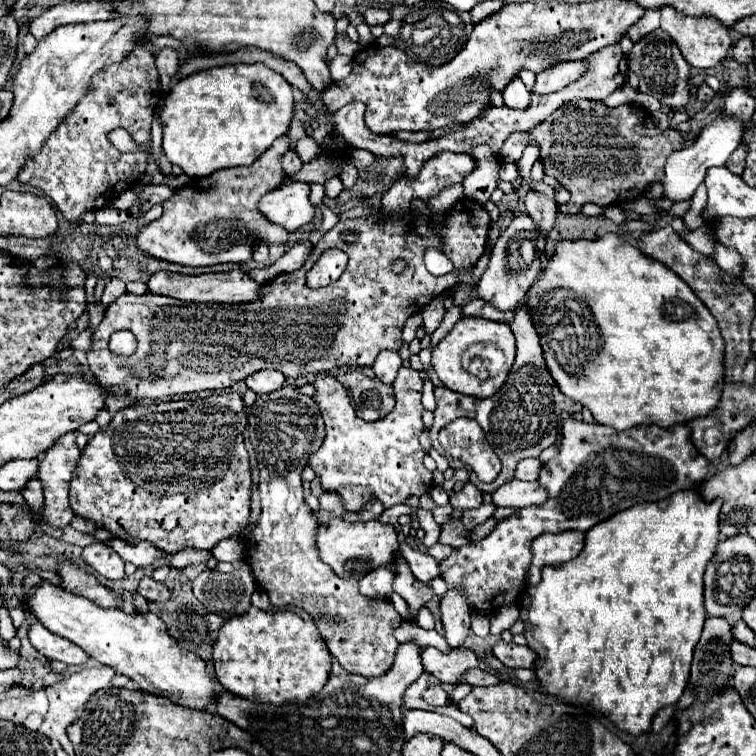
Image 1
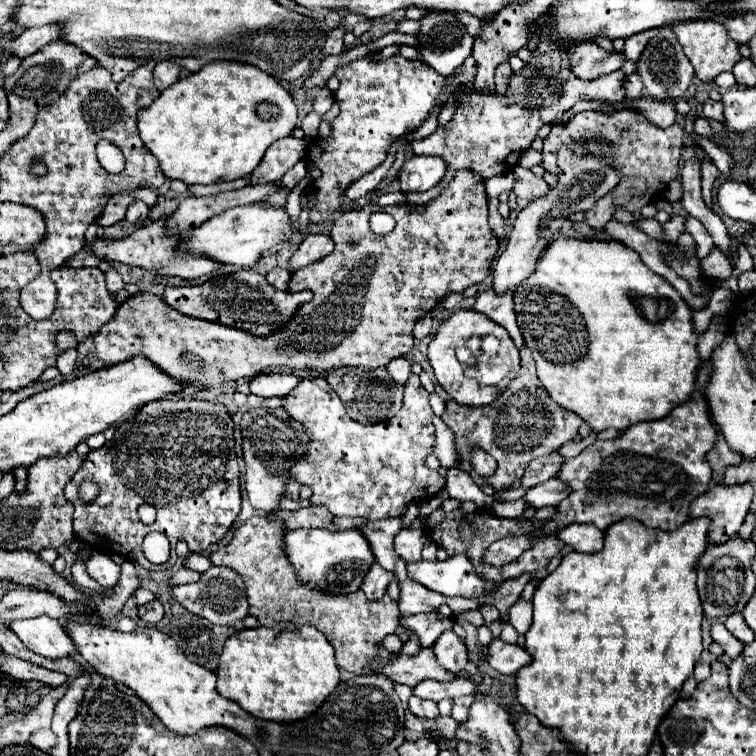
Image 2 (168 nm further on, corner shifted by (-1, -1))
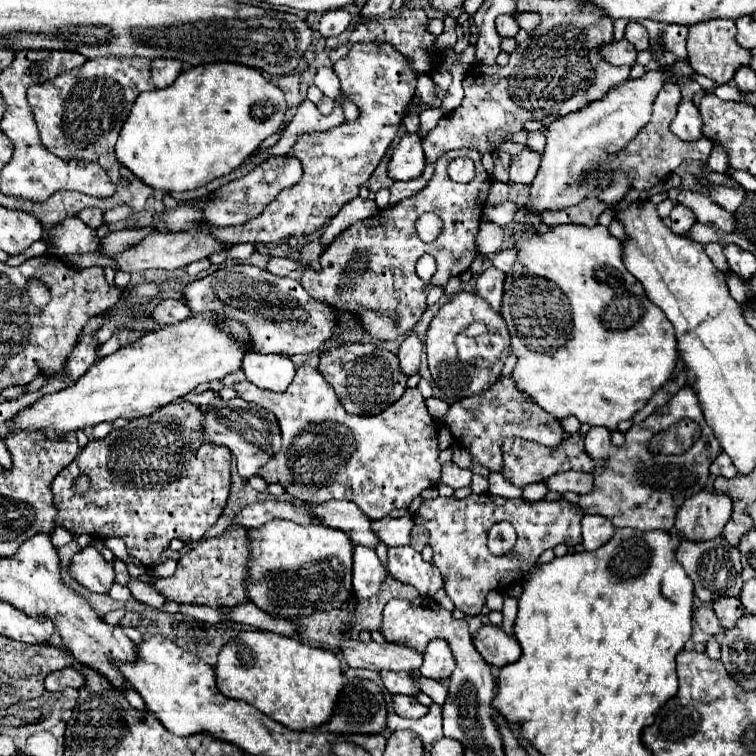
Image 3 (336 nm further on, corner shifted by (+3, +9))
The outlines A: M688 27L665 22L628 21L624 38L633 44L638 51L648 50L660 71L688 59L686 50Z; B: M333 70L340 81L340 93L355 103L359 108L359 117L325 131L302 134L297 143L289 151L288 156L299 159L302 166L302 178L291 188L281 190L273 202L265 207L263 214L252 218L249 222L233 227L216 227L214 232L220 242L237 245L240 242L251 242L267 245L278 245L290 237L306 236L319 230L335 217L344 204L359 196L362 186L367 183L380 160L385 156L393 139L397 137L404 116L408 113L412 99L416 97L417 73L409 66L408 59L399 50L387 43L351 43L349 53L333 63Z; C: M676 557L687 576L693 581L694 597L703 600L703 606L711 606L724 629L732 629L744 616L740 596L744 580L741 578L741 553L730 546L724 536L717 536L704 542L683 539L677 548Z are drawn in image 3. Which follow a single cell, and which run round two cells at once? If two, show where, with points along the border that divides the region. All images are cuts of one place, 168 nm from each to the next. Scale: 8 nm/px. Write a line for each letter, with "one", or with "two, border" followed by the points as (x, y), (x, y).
A: two, border (639, 23), (646, 29), (648, 49)
B: one
C: two, border (737, 597), (721, 596), (711, 605)

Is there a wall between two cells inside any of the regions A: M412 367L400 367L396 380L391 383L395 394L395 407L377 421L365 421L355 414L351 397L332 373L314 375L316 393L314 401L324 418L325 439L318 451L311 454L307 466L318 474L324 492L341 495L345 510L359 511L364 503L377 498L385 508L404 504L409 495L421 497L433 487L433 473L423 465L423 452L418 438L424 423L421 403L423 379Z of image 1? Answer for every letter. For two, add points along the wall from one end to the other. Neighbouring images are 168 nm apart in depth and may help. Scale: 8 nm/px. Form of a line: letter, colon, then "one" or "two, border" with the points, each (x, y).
A: one

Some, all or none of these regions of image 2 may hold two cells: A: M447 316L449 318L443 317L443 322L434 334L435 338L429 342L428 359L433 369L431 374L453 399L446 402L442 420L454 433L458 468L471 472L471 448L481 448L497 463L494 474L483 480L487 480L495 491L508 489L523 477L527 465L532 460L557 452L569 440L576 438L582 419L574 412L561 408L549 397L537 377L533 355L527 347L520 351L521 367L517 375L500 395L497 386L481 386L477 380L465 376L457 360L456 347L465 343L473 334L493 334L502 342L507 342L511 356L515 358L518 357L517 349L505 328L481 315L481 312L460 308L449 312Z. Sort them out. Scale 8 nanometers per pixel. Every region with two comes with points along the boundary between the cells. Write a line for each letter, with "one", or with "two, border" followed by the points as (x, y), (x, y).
A: two, border (500, 395), (485, 405), (466, 405), (452, 400)

